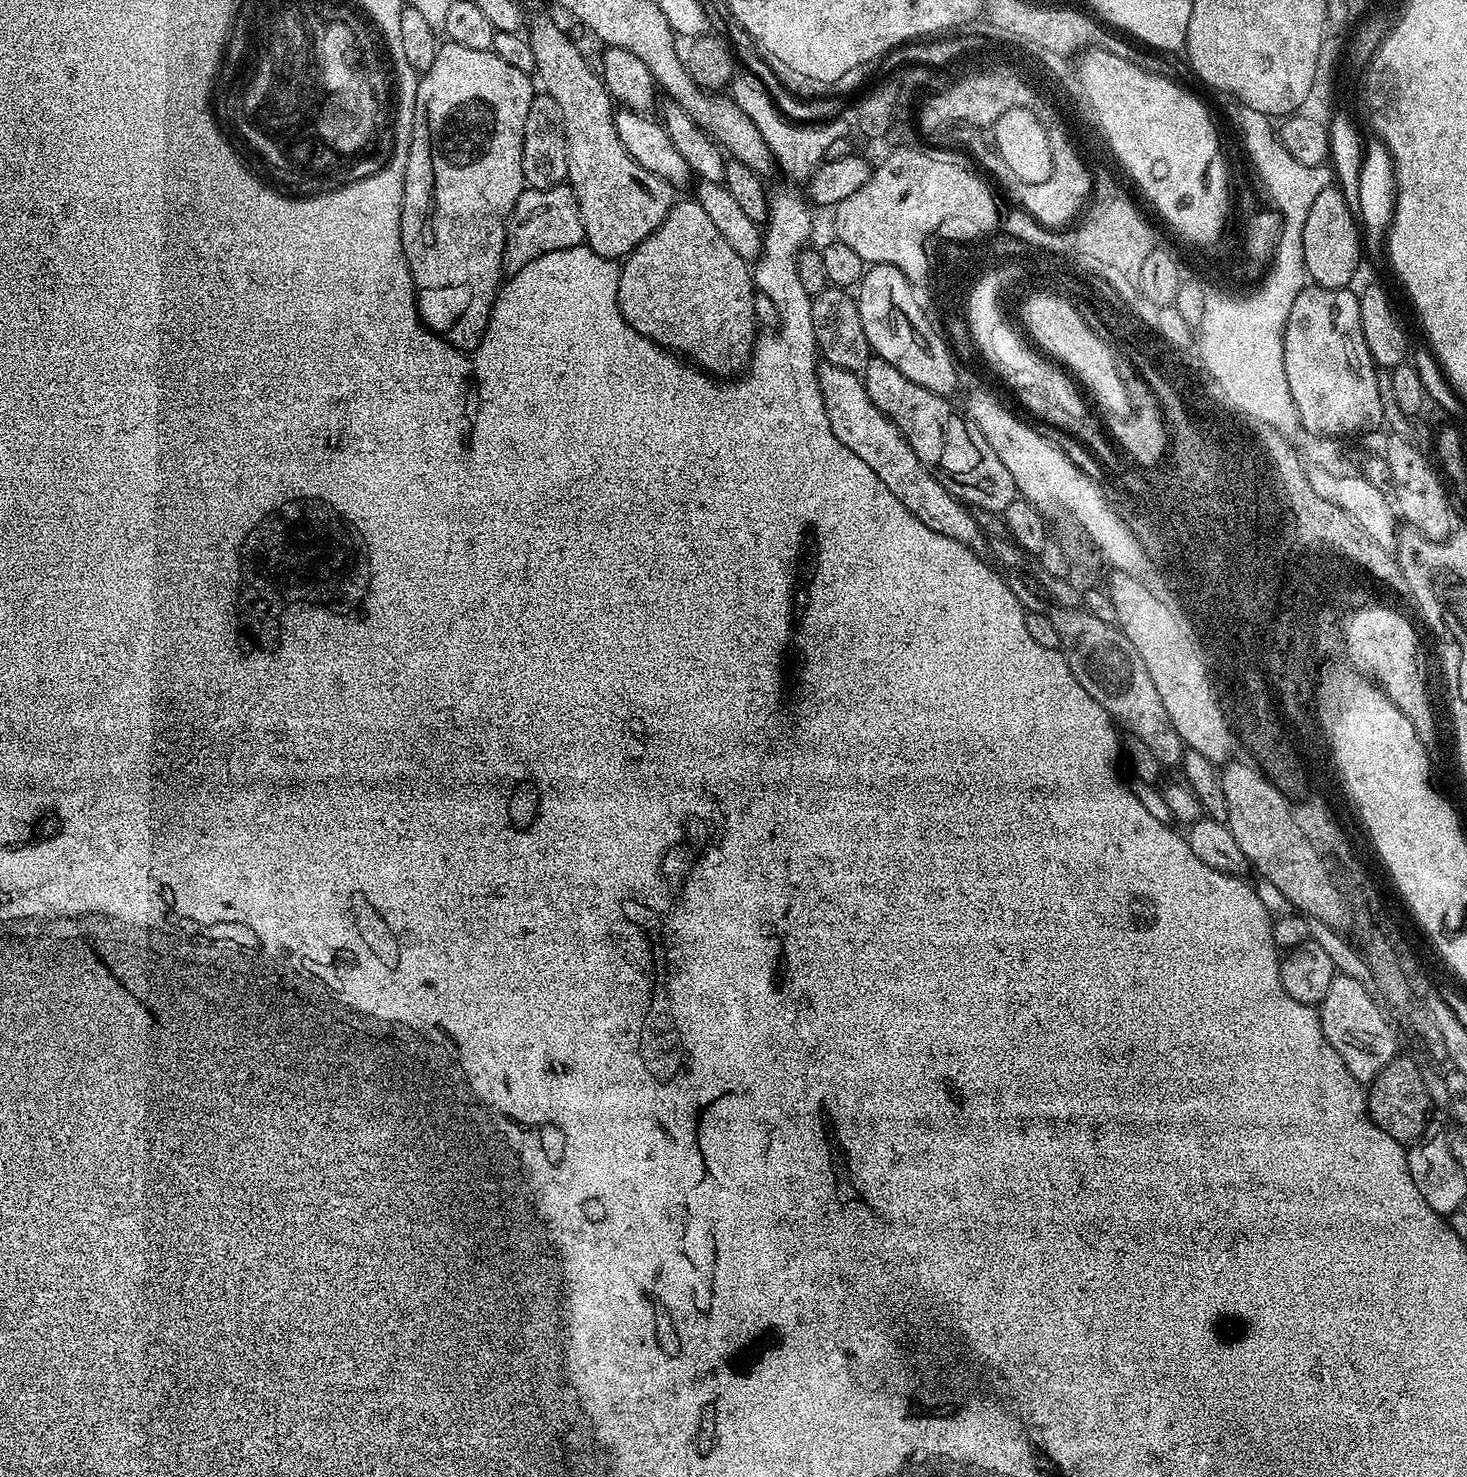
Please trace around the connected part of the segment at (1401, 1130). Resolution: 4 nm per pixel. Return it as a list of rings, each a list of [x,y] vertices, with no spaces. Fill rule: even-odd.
[[[1404,1054],[1397,1055],[1367,1085],[1366,1099],[1368,1115],[1390,1138],[1402,1145],[1411,1145],[1423,1134],[1430,1123],[1428,1117],[1428,1088],[1424,1085],[1424,1076],[1420,1068]]]

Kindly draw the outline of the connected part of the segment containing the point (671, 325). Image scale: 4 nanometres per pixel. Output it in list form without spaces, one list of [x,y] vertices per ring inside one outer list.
[[[688,198],[688,200],[677,199],[673,203],[672,209],[666,214],[662,226],[658,226],[658,230],[654,230],[654,234],[647,236],[630,255],[623,257],[620,264],[620,281],[618,282],[620,313],[623,314],[625,322],[634,330],[638,330],[638,334],[650,338],[655,344],[661,344],[669,352],[675,352],[681,357],[687,358],[697,368],[707,372],[708,375],[717,378],[739,377],[752,361],[752,347],[756,345],[758,339],[758,325],[754,318],[754,298],[758,288],[757,285],[752,285],[752,272],[748,268],[751,268],[749,261],[742,259],[726,242],[726,238],[722,238],[718,226],[714,226],[712,219],[706,215],[706,210],[702,210],[702,206],[695,198]]]

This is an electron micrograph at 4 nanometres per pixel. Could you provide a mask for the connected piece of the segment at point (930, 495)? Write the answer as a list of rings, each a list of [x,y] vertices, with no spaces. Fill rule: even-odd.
[[[824,362],[817,367],[816,377],[826,406],[826,418],[830,418],[830,430],[834,430],[834,438],[846,446],[846,450],[854,450],[878,478],[886,485],[886,490],[910,510],[930,530],[946,534],[958,542],[971,548],[973,552],[983,553],[986,548],[984,531],[975,521],[974,512],[942,486],[936,479],[935,472],[928,468],[914,454],[907,438],[900,433],[898,426],[870,402],[870,394],[866,390],[863,379],[855,371],[843,369],[842,366]]]

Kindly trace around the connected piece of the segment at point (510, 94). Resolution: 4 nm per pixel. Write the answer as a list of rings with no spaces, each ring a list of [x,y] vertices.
[[[444,42],[437,47],[436,57],[434,58],[434,66],[430,66],[430,70],[426,70],[417,79],[416,82],[416,105],[414,106],[414,126],[412,127],[412,141],[408,147],[408,157],[406,158],[406,174],[404,175],[404,205],[402,206],[402,218],[400,219],[400,237],[402,238],[402,250],[406,254],[406,262],[408,269],[412,275],[412,281],[416,284],[416,309],[420,315],[420,323],[424,327],[430,329],[431,332],[441,336],[447,344],[452,344],[456,348],[460,348],[463,352],[473,352],[479,344],[484,343],[484,336],[488,333],[488,319],[492,313],[492,307],[496,301],[496,294],[502,284],[502,273],[504,267],[502,266],[502,254],[504,253],[504,239],[508,233],[508,219],[514,210],[514,206],[518,202],[518,198],[524,193],[526,187],[524,182],[524,175],[522,174],[522,146],[524,145],[524,131],[526,130],[526,114],[530,114],[530,102],[534,95],[532,89],[533,77],[529,73],[522,70],[515,69],[509,63],[504,62],[496,52],[491,50],[470,50],[467,46],[458,46],[451,42]]]

